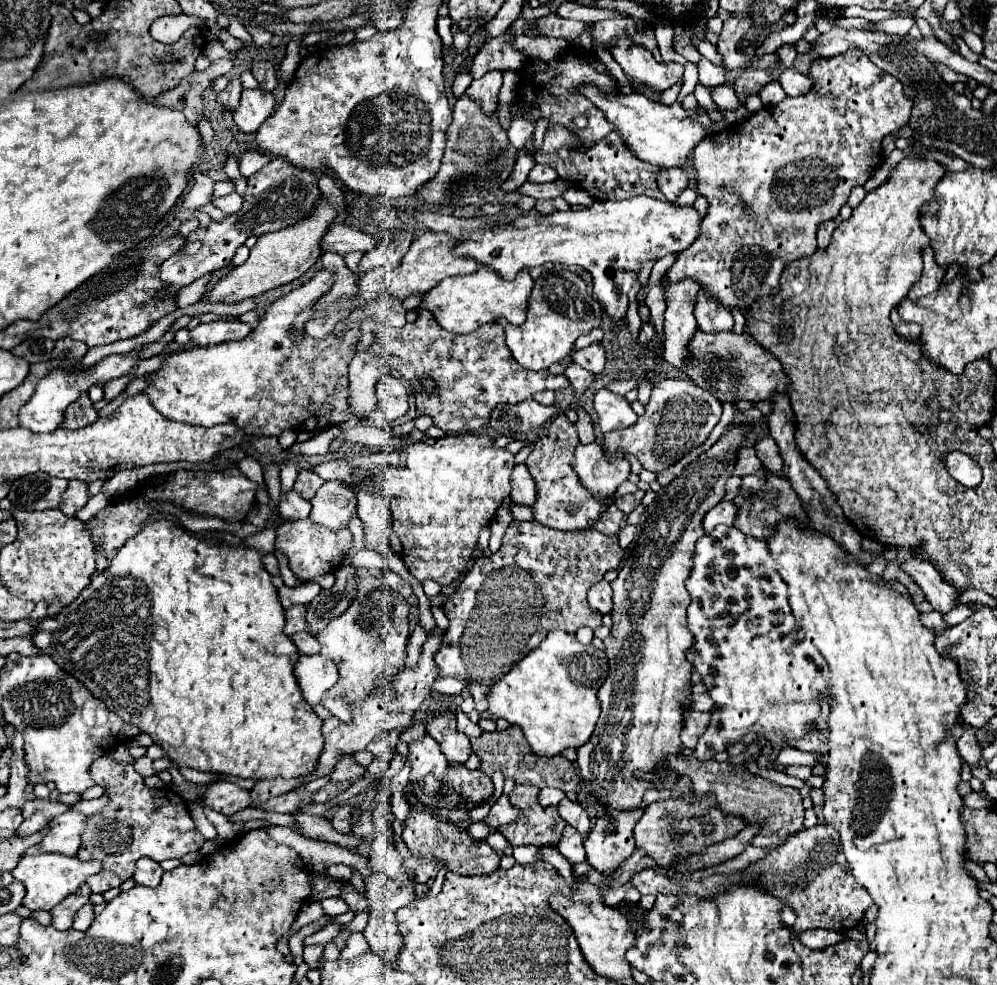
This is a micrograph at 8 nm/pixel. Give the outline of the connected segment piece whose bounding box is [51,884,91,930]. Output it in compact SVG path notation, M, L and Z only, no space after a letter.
M81 886L75 894L71 894L69 898L65 898L59 906L55 906L55 910L51 910L51 916L53 916L53 926L57 930L69 930L77 912L89 904L89 896L91 896L91 890L89 886Z

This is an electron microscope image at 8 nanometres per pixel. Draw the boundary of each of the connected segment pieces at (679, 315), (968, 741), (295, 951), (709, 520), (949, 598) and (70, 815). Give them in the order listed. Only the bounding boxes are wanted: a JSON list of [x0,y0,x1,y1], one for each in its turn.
[[663,280,701,368],[957,726,981,766],[289,915,330,966],[703,502,735,532],[903,560,959,614],[29,812,87,856]]

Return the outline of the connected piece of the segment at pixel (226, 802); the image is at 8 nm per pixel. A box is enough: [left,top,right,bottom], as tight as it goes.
[203,780,251,816]

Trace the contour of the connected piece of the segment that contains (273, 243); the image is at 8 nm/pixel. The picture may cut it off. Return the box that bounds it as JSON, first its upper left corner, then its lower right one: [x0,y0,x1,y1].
[207,198,337,302]

